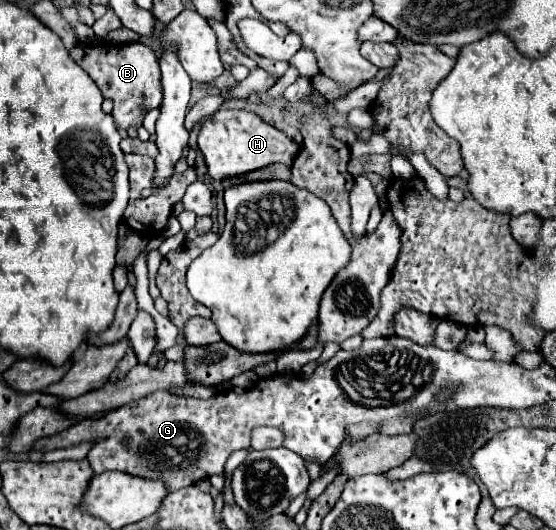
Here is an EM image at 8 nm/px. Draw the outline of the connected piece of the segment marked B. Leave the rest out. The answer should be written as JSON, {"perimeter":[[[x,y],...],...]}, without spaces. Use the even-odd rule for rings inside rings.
{"perimeter":[[[83,42],[69,50],[71,58],[87,70],[87,74],[95,80],[95,84],[101,88],[105,98],[113,100],[113,118],[115,124],[121,130],[127,128],[139,128],[143,124],[143,118],[149,110],[159,108],[161,104],[161,68],[159,58],[155,52],[141,44],[109,44],[109,42]]]}

